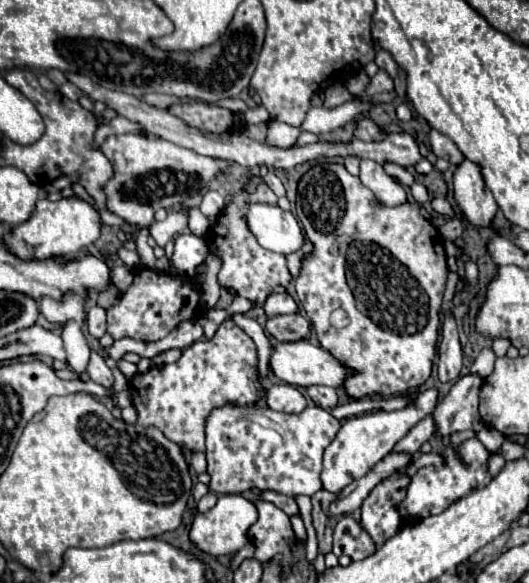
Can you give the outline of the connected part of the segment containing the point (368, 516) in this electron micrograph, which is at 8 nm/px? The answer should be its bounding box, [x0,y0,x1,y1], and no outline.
[361,471,409,547]

